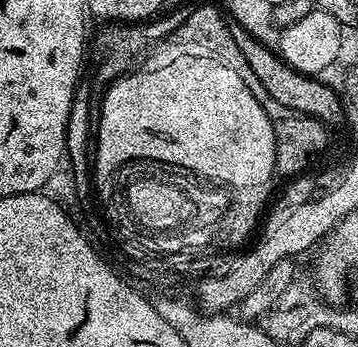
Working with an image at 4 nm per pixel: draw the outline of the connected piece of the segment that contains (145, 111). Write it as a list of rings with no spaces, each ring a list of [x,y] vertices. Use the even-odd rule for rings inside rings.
[[[185,56],[181,60],[173,60],[173,64],[165,64],[165,68],[143,68],[140,74],[130,72],[116,78],[106,87],[107,95],[103,98],[103,107],[97,110],[97,141],[93,146],[93,174],[101,177],[111,171],[115,162],[123,162],[130,154],[151,154],[151,158],[171,158],[171,162],[183,162],[183,166],[192,166],[194,170],[203,170],[203,174],[211,174],[211,178],[224,178],[226,182],[263,182],[263,178],[273,178],[275,174],[275,133],[271,127],[271,119],[262,110],[261,105],[253,98],[253,92],[241,84],[241,76],[225,68],[225,64],[217,64],[213,60],[205,60],[197,56]]]

